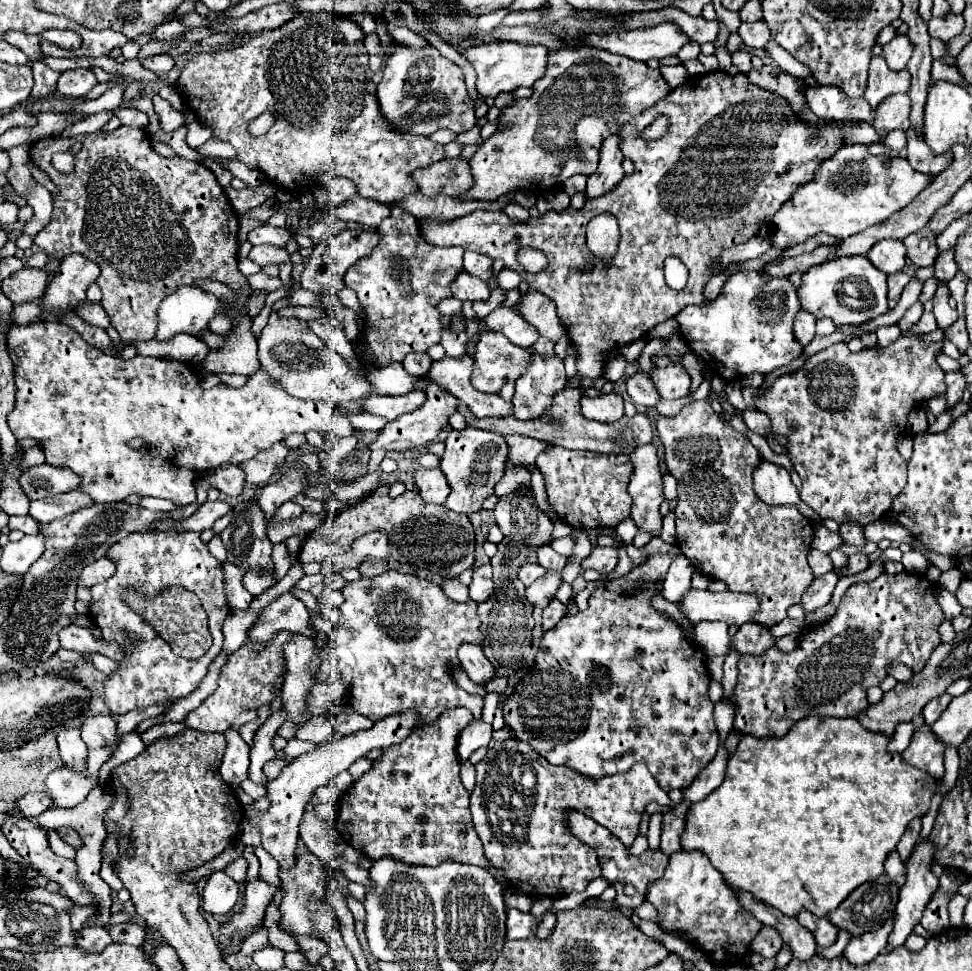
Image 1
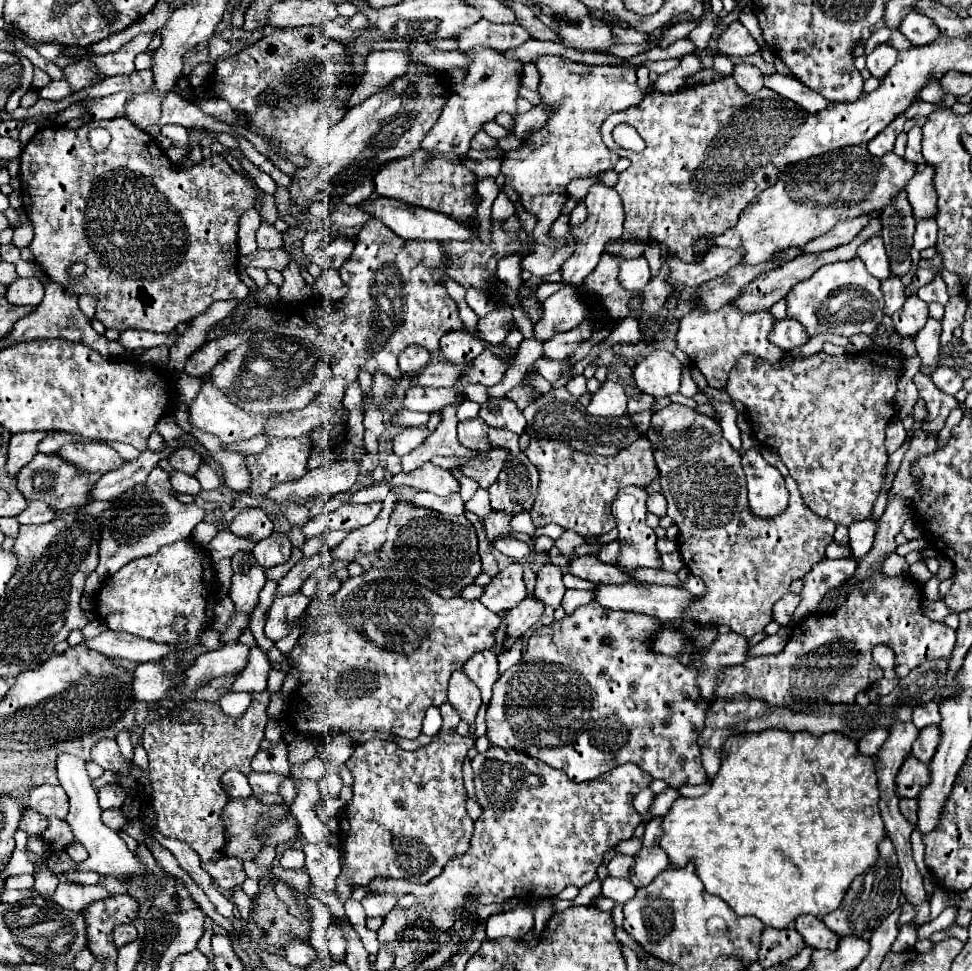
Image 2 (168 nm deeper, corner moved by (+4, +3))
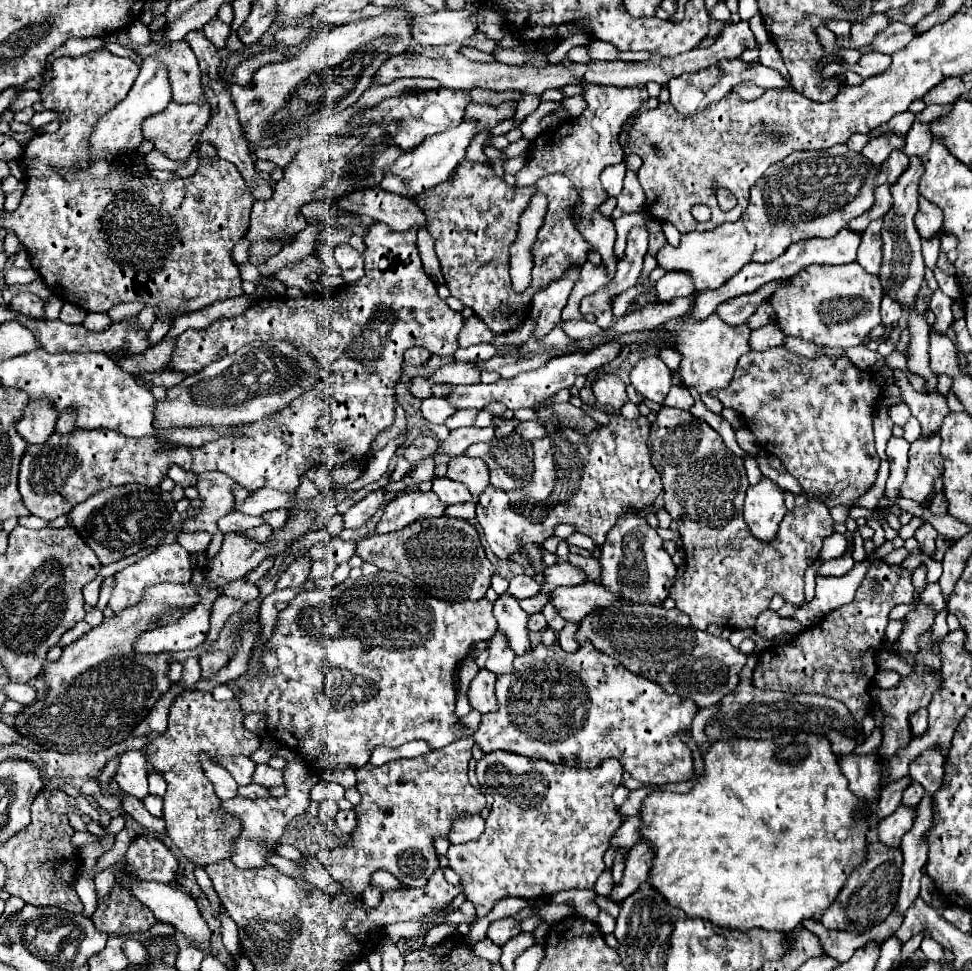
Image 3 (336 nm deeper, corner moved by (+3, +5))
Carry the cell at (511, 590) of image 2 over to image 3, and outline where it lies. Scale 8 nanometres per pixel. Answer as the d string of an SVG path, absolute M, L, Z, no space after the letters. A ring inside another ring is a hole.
M501 594L499 600L493 602L493 614L499 622L497 630L505 634L509 648L517 656L529 654L531 642L529 642L529 630L527 630L527 614L521 610L519 600L509 594Z

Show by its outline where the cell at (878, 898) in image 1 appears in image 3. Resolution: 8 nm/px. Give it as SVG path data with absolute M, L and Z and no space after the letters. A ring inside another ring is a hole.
M875 826L869 828L867 840L869 840L869 852L867 852L865 862L857 866L855 872L847 878L839 896L821 918L821 922L829 930L847 930L847 932L863 934L865 930L871 930L873 926L881 924L893 912L893 906L899 894L903 854L899 848L889 848L883 842L879 842Z

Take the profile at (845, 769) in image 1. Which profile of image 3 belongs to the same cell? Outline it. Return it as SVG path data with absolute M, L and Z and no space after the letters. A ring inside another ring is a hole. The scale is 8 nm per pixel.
M795 734L795 736L781 736L773 740L753 740L753 738L735 738L735 740L721 740L715 742L705 754L705 772L703 778L693 784L687 794L673 794L655 790L651 792L639 808L641 824L639 836L645 840L653 850L653 866L649 870L651 886L663 894L663 898L671 904L681 908L689 918L705 918L711 924L725 928L725 930L775 930L775 932L791 932L803 920L821 918L821 914L833 904L839 890L843 888L849 874L865 860L867 854L867 840L865 834L869 830L869 822L855 822L853 820L853 806L859 806L857 796L847 788L847 778L843 776L837 756L831 752L831 744L821 734Z

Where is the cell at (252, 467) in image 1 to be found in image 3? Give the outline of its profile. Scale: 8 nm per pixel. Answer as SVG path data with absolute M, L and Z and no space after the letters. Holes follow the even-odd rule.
M203 472L197 476L197 492L203 500L203 506L193 518L187 518L181 524L181 532L197 532L207 530L209 534L217 534L217 520L227 514L227 510L233 510L233 494L231 486L235 482L221 474L221 472Z

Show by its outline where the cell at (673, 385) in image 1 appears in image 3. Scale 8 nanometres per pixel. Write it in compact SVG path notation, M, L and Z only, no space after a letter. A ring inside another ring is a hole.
M645 356L633 366L631 384L647 400L661 404L671 388L671 370L659 356Z

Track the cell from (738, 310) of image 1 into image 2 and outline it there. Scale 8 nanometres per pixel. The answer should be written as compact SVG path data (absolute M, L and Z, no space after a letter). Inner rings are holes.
M728 304L720 308L718 312L710 312L700 306L694 306L686 316L680 318L676 342L678 342L678 348L684 350L692 358L694 366L706 376L708 386L726 388L728 374L738 364L740 356L752 354L758 360L764 360L768 364L776 364L782 360L786 350L776 348L776 344L768 340L774 328L774 322L776 318L772 316L770 310L748 314L748 312L740 312L740 308L736 308L734 304Z

